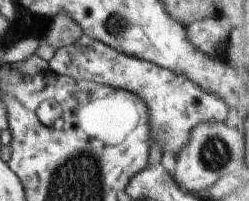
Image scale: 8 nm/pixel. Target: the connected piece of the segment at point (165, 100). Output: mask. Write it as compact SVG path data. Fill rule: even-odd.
M85 34L73 43L55 50L47 61L48 69L57 75L74 80L85 80L135 93L147 107L149 125L149 150L154 149L171 155L174 159L181 147L189 143L189 131L199 123L226 123L232 120L233 110L217 95L193 85L187 77L171 73L149 61L123 55L100 41Z

